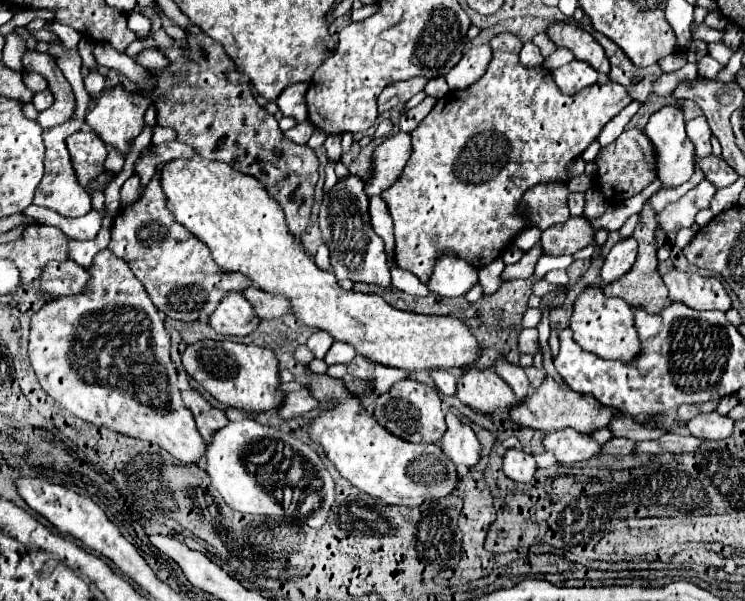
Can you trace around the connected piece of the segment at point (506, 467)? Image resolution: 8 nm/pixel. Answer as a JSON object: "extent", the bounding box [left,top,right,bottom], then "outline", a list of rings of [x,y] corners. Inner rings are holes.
{"extent":[502,449,536,483],"outline":[[[508,449],[502,459],[502,471],[514,481],[528,483],[534,477],[536,461],[524,449]]]}

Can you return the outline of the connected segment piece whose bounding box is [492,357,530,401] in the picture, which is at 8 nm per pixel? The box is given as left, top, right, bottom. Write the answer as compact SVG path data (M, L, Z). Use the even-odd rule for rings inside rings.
M498 357L496 365L492 369L514 389L514 393L520 401L530 393L530 381L528 381L524 369L520 369L518 365L512 365L510 361L504 361L504 357Z

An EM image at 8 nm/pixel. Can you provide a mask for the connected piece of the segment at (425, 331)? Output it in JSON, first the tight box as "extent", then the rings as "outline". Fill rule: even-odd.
{"extent":[162,157,480,371],"outline":[[[202,157],[174,159],[162,169],[162,189],[174,219],[206,243],[220,269],[242,273],[264,293],[284,295],[298,321],[352,345],[366,359],[404,371],[428,371],[466,367],[478,357],[480,345],[460,319],[398,311],[380,295],[342,289],[334,273],[322,271],[290,233],[282,207],[256,177]]]}

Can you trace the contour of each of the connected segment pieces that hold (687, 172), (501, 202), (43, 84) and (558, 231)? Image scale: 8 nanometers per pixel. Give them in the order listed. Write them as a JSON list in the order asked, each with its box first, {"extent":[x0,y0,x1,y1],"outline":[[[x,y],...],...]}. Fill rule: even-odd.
[{"extent":[644,105,694,187],"outline":[[[664,105],[660,111],[650,115],[644,133],[648,135],[648,139],[656,147],[658,177],[662,179],[662,183],[666,187],[670,187],[670,185],[682,185],[684,181],[688,181],[694,173],[694,145],[688,139],[686,129],[684,129],[684,111],[682,111],[682,107]]]},{"extent":[382,33,632,283],"outline":[[[500,33],[492,39],[490,43],[492,51],[494,51],[494,57],[492,57],[492,63],[488,65],[488,71],[484,73],[484,77],[480,81],[476,81],[474,85],[466,87],[466,89],[460,89],[460,91],[450,91],[446,93],[442,99],[438,99],[438,103],[434,105],[434,109],[426,115],[426,119],[410,133],[412,135],[412,155],[408,159],[408,165],[406,169],[402,171],[402,177],[382,193],[382,199],[388,203],[388,209],[390,209],[390,215],[394,219],[394,235],[396,235],[396,263],[408,271],[412,271],[422,283],[428,281],[430,273],[432,271],[426,271],[426,261],[434,261],[444,249],[450,249],[454,251],[458,257],[466,259],[470,265],[474,267],[482,267],[482,265],[488,265],[494,257],[500,257],[514,241],[514,237],[518,235],[518,231],[522,231],[526,227],[524,219],[518,217],[516,213],[516,207],[518,207],[518,201],[522,197],[522,193],[538,183],[546,183],[546,181],[568,181],[568,169],[566,165],[580,157],[582,151],[600,135],[602,127],[612,119],[616,117],[632,99],[630,95],[626,93],[626,89],[614,81],[608,81],[608,83],[596,83],[596,85],[590,85],[586,89],[582,89],[580,93],[576,95],[564,95],[560,93],[560,89],[556,87],[552,75],[548,69],[544,67],[522,67],[520,61],[518,61],[518,53],[522,49],[522,41],[512,35],[512,33]],[[508,213],[518,217],[520,223],[516,221],[510,221],[508,223]]]},{"extent":[22,73,48,91],"outline":[[[22,73],[24,75],[24,83],[26,83],[26,87],[30,89],[30,91],[44,91],[44,89],[48,89],[48,81],[46,81],[46,77],[44,75],[40,75],[40,73]]]},{"extent":[542,215,594,255],"outline":[[[584,215],[570,217],[566,223],[558,223],[542,231],[542,249],[548,255],[574,255],[578,249],[584,249],[594,243],[592,221]]]}]

